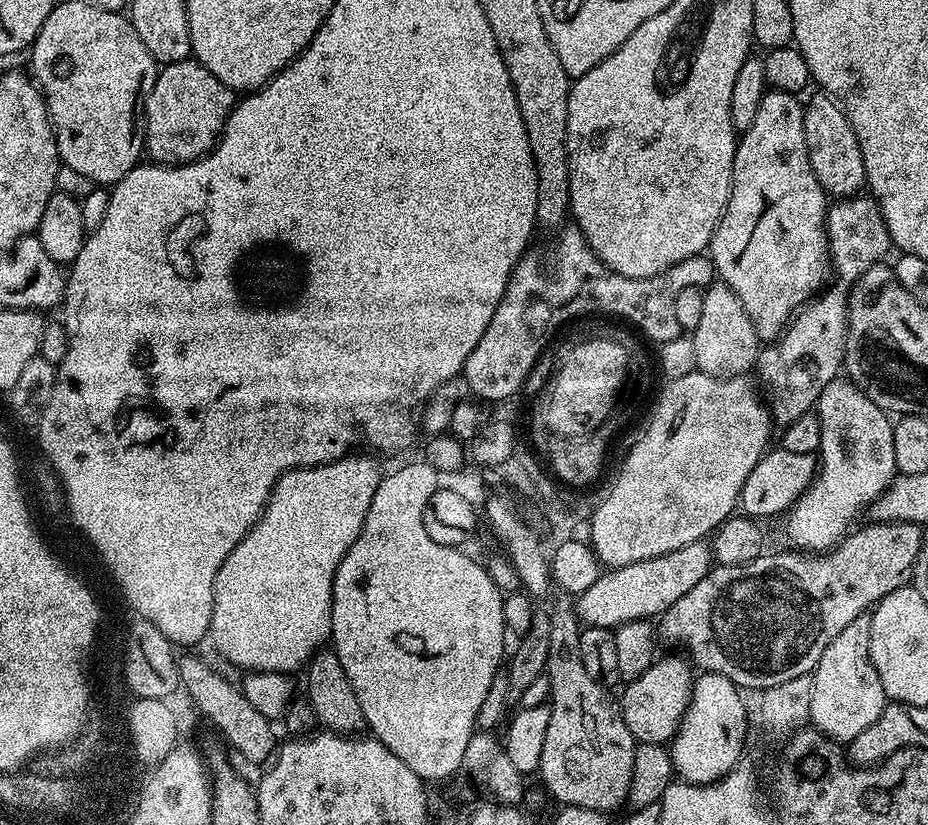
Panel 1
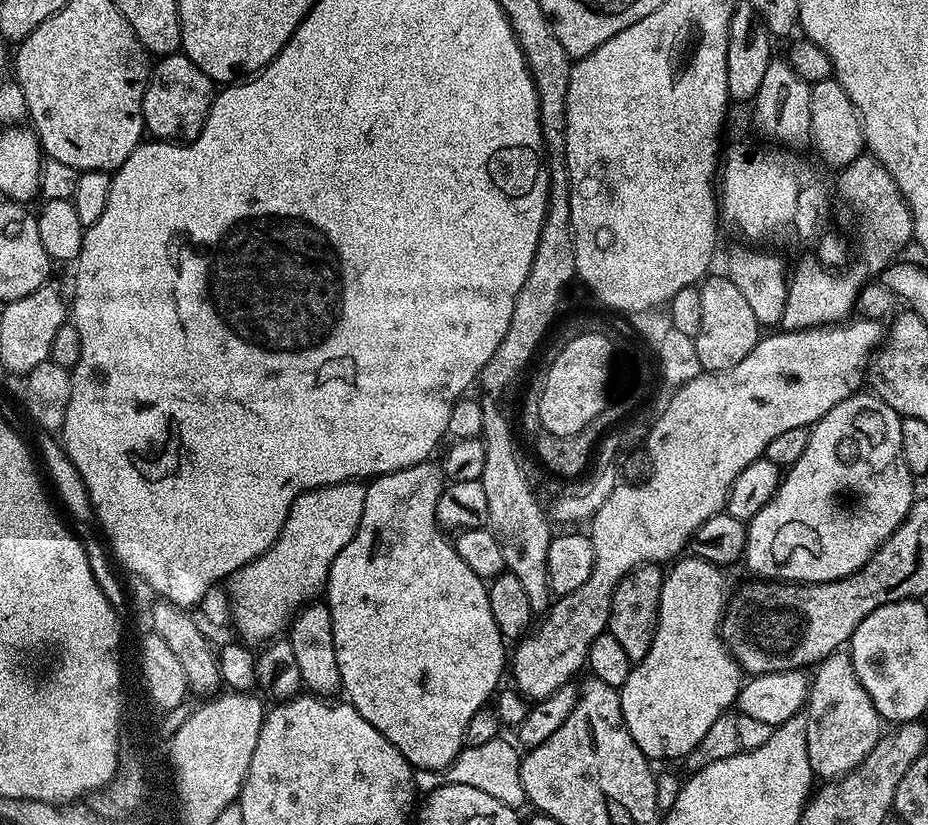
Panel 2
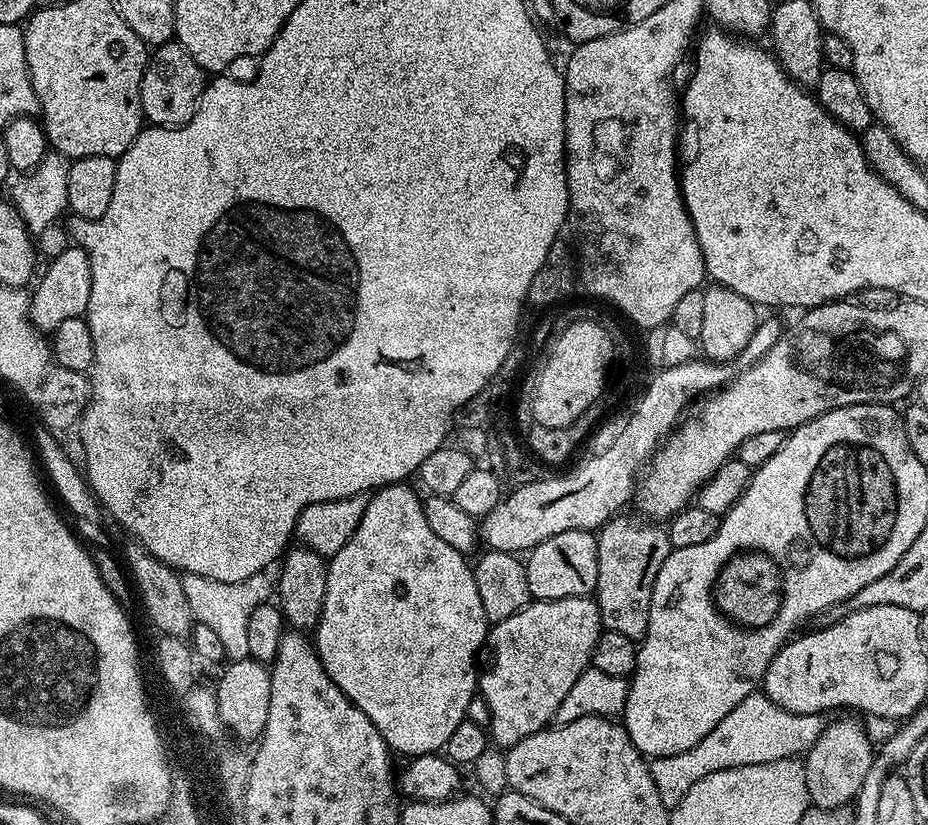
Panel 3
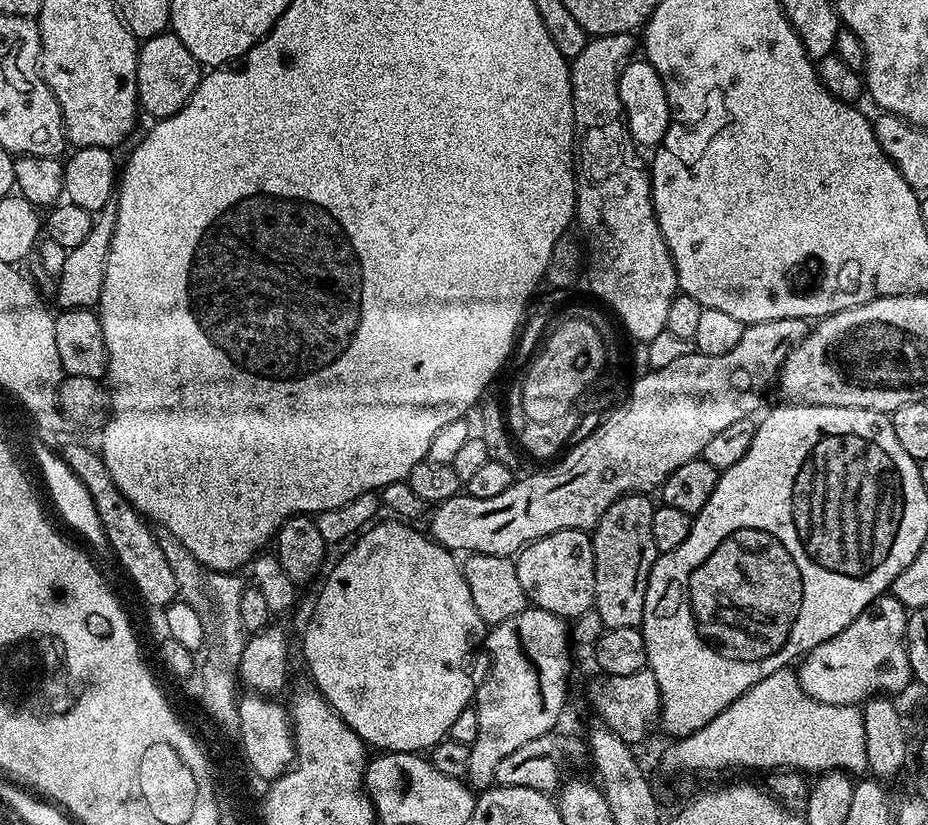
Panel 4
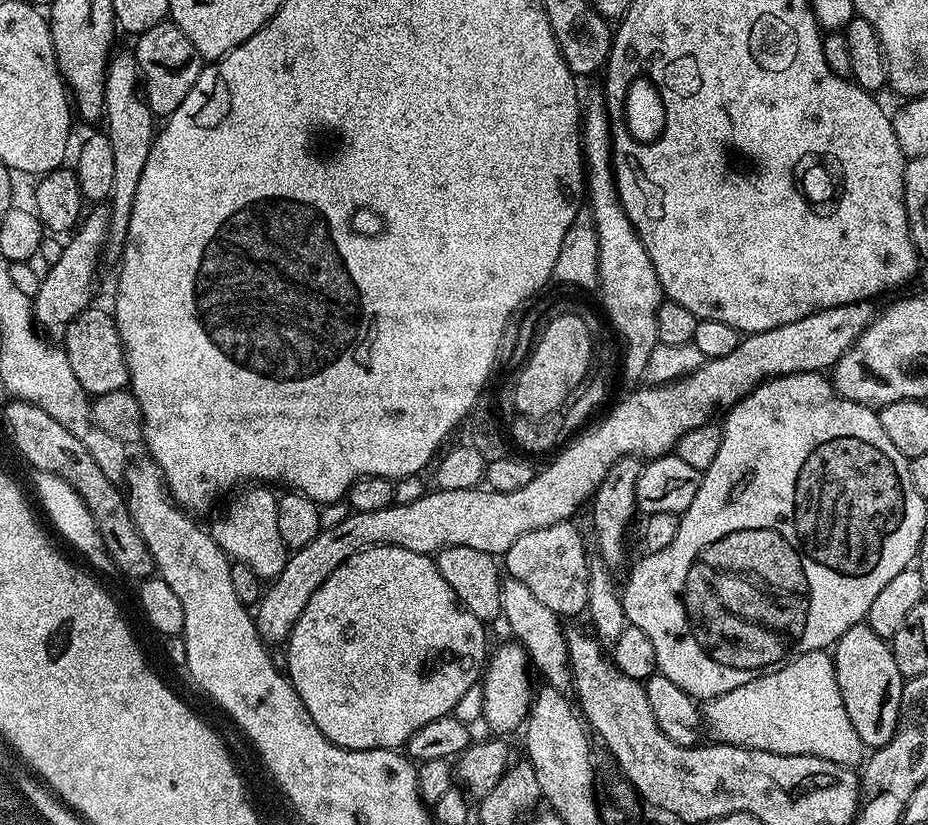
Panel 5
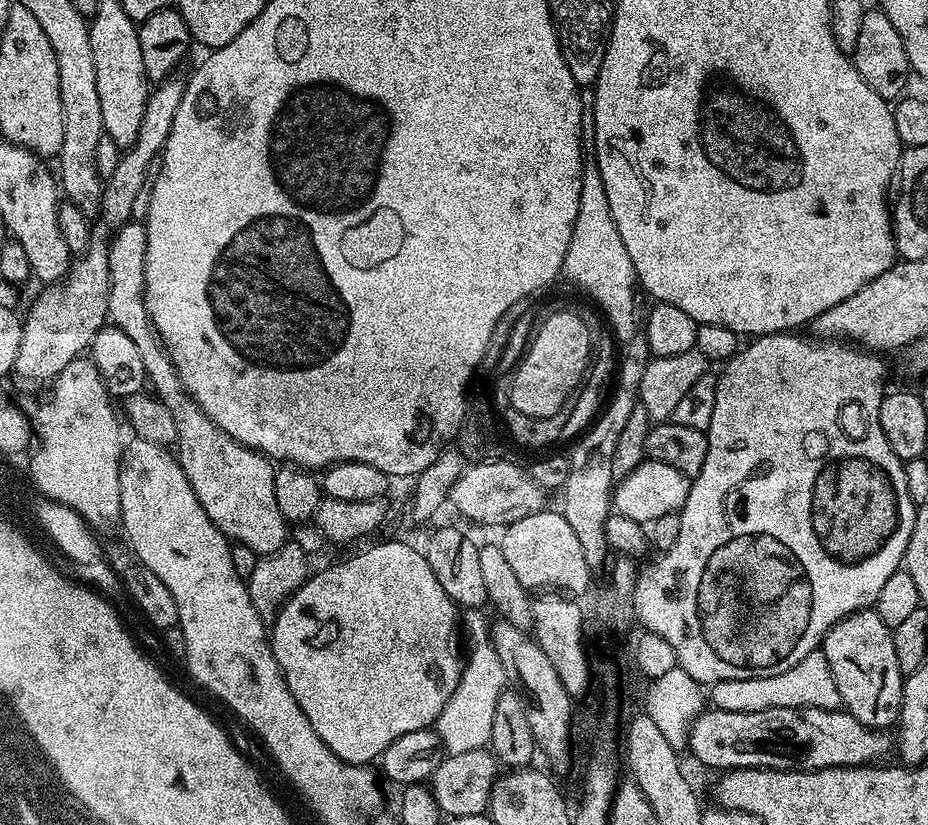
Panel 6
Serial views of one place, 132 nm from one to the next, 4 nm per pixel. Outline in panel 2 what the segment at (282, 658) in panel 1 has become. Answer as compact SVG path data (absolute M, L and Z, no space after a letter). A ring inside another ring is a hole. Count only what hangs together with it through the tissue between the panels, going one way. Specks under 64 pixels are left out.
M360 482L330 484L327 488L314 488L301 494L288 510L284 528L280 531L276 543L257 556L249 564L231 577L230 603L231 617L236 618L236 628L245 636L243 639L267 642L277 635L280 627L291 621L294 613L305 603L306 597L312 598L316 591L325 587L328 572L332 569L334 558L352 541L356 527L364 513L364 494L366 488Z

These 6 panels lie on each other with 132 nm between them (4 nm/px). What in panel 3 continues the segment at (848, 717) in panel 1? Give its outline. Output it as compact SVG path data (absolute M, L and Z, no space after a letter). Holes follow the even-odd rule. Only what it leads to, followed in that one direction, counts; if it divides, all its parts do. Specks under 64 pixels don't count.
M829 719L818 734L814 746L810 746L803 757L806 790L811 807L842 808L851 805L858 790L862 790L862 782L866 782L866 773L870 771L874 744L868 739L863 723L856 720Z

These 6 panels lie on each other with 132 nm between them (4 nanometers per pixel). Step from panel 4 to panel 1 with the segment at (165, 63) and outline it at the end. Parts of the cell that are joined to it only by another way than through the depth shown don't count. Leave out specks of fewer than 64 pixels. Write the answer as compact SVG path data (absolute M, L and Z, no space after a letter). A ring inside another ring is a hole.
M195 58L163 65L151 81L148 101L142 104L142 132L148 135L146 152L157 164L179 166L207 156L224 133L224 123L238 96ZM160 71L160 73L158 73ZM144 112L144 116L143 116Z

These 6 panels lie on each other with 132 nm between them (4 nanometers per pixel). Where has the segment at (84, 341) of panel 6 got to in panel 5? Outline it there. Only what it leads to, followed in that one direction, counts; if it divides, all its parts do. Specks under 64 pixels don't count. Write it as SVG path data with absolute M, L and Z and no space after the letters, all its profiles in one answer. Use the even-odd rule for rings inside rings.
M100 202L89 207L78 227L67 237L58 262L47 265L48 273L41 278L40 285L31 297L32 313L41 333L49 337L63 337L74 318L78 318L78 314L85 312L93 303L96 267L101 267L104 244L108 241L108 227L111 224L112 213L107 203Z

